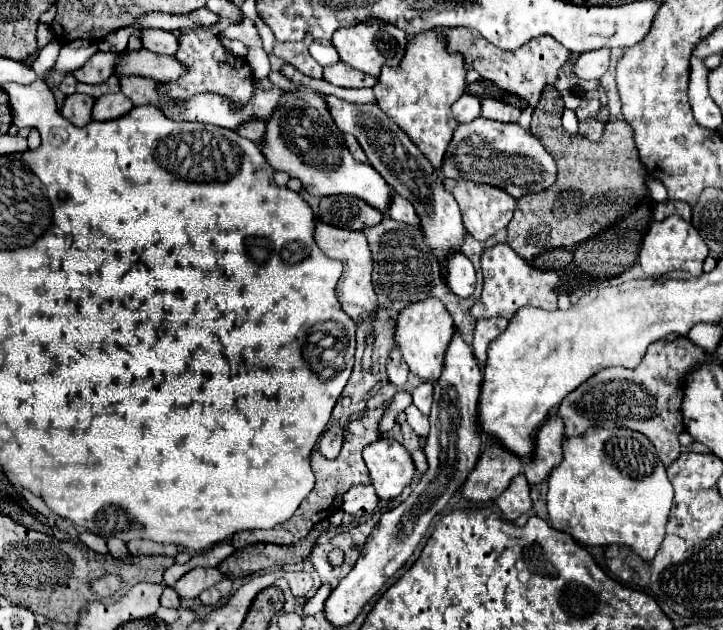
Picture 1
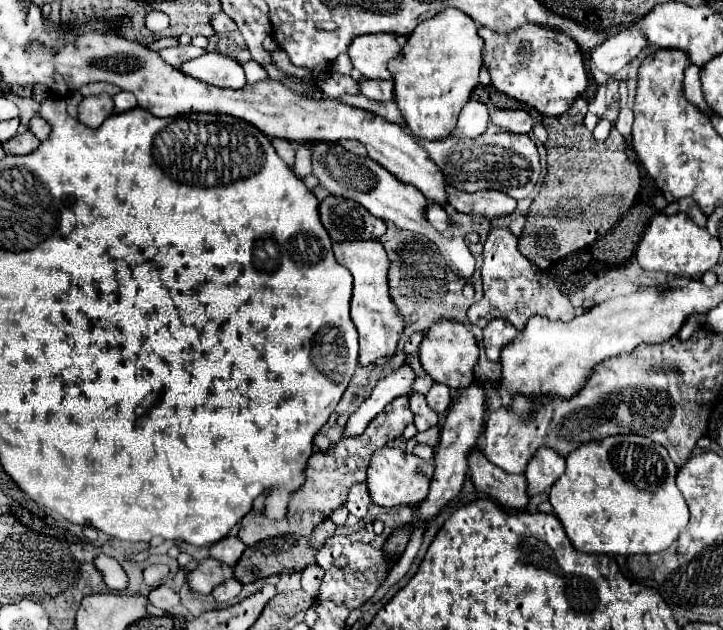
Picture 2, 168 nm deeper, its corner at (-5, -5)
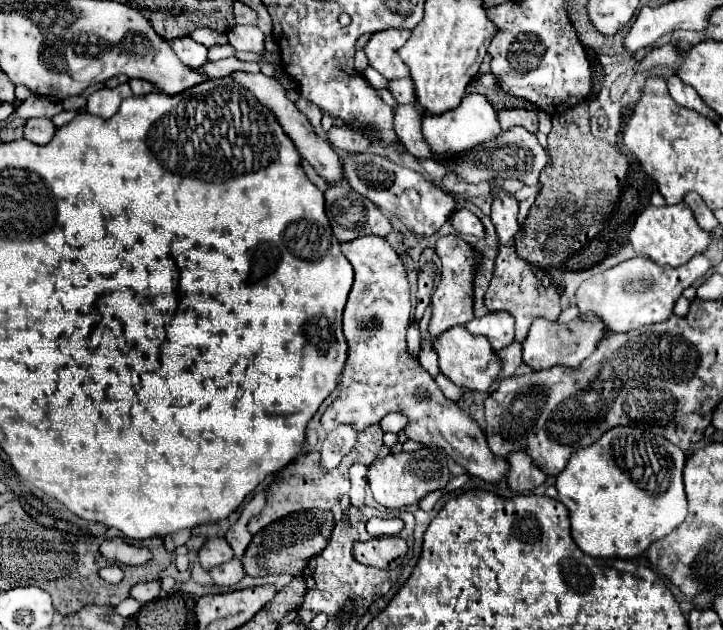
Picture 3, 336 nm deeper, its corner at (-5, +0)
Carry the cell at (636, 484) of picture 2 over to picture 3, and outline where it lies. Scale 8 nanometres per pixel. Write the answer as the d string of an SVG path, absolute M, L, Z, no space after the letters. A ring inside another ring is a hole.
M613 427L593 445L579 449L557 477L559 501L571 513L571 535L579 549L595 559L633 559L653 541L669 535L687 517L683 491L685 453L663 435L647 433L637 427Z

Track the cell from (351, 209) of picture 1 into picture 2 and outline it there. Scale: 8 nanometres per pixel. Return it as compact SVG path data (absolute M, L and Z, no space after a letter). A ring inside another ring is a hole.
M327 196L319 204L319 216L331 240L377 240L385 234L385 222L371 216L361 204L341 196Z

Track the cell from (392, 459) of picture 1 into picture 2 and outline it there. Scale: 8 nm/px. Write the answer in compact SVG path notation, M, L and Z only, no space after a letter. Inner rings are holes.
M383 446L373 452L369 470L367 470L367 488L371 492L371 500L377 506L393 508L393 506L417 506L429 494L429 482L433 476L433 462L425 462L415 454L407 454L399 448Z

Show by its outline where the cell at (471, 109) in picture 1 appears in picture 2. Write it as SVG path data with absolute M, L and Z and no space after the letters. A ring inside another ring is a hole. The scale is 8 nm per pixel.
M469 100L461 114L459 114L459 122L457 122L457 128L453 130L453 136L459 136L459 138L477 138L485 132L489 124L489 110L483 102L477 102L477 100Z

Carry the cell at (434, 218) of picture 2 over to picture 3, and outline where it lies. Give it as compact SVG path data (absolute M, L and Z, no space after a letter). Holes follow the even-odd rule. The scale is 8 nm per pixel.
M469 209L455 211L451 215L451 223L457 229L457 233L461 233L461 235L475 235L477 239L485 239L485 227L483 227L483 223Z

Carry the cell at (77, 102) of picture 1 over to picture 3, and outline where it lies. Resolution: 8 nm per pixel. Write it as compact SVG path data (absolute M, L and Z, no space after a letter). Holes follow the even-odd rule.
M115 87L115 89L99 89L95 93L91 93L91 97L87 99L87 113L91 115L99 115L99 117L113 117L121 105L121 101L125 99L121 87Z

